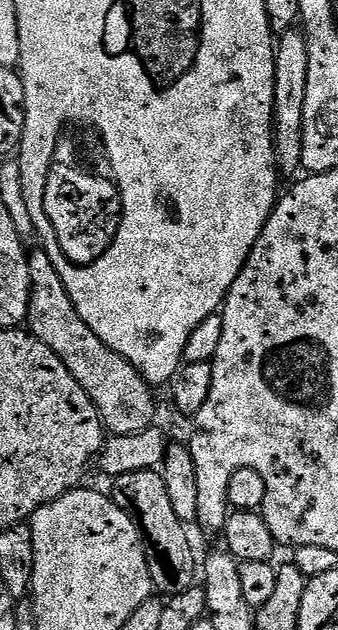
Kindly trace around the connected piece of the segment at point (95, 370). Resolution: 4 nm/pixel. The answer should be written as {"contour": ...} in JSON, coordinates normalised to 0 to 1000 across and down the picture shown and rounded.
{"contour":[[[107,395],[107,400],[98,397],[83,406],[83,419],[89,421],[95,457],[83,473],[80,524],[104,538],[124,541],[124,548],[145,551],[183,573],[183,579],[195,579],[195,586],[207,586],[219,605],[231,605],[231,611],[243,611],[243,617],[254,617],[266,637],[290,649],[311,686],[331,690],[393,690],[453,676],[459,665],[450,663],[462,659],[462,633],[450,629],[453,610],[432,606],[420,592],[393,576],[373,573],[373,567],[337,560],[337,554],[325,554],[308,546],[272,527],[266,516],[254,516],[254,510],[243,510],[183,440],[172,440],[172,427],[160,427],[160,414],[148,414],[148,408],[130,397]]]}

